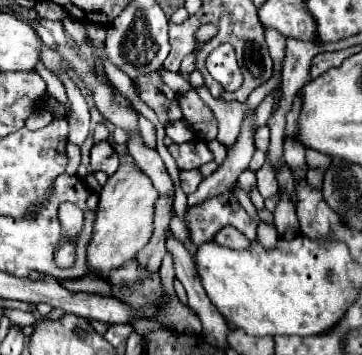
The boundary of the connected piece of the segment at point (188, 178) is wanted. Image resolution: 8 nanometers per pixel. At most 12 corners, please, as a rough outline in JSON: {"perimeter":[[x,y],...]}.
{"perimeter":[[199,169],[179,171],[179,185],[185,195],[201,183]]}

